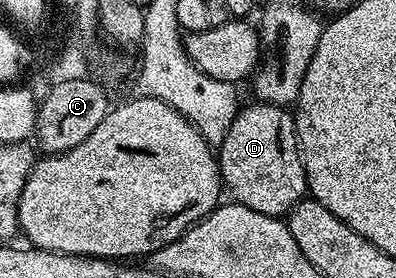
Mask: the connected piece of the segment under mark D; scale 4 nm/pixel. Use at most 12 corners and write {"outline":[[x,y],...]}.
{"outline":[[260,100],[220,144],[232,201],[272,218],[307,194],[297,124]]}

